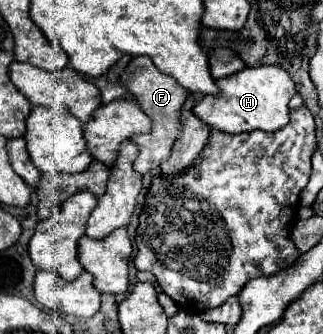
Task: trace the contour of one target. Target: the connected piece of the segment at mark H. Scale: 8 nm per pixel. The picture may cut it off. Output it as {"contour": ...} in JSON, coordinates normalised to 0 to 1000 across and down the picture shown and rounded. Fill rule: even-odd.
{"contour":[[[759,201],[740,219],[672,237],[684,266],[678,284],[635,284],[604,320],[604,344],[628,356],[628,368],[697,392],[697,398],[759,398],[759,392],[858,392],[895,368],[895,302],[920,284],[913,249],[889,213],[870,201]]]}

